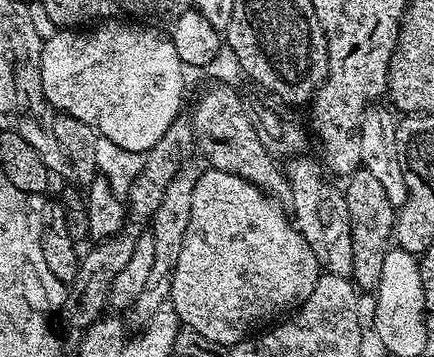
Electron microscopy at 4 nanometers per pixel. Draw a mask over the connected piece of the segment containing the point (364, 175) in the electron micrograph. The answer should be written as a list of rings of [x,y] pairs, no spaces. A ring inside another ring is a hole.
[[[363,167],[348,176],[344,181],[343,191],[351,226],[351,279],[362,293],[376,293],[379,278],[383,278],[383,258],[387,258],[391,241],[394,239],[395,206],[387,202],[387,194],[371,175],[371,170]]]

